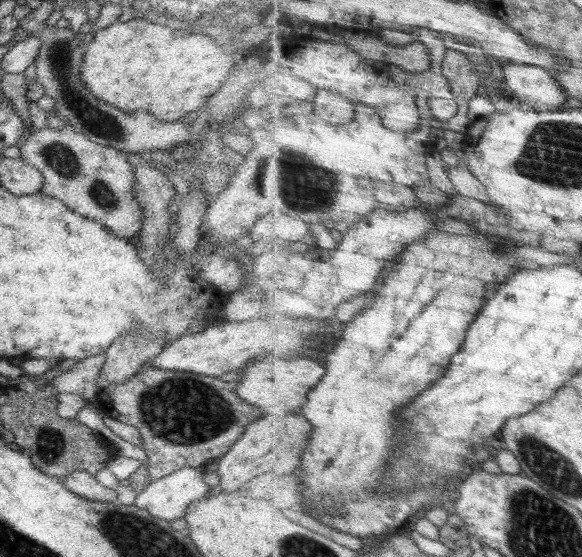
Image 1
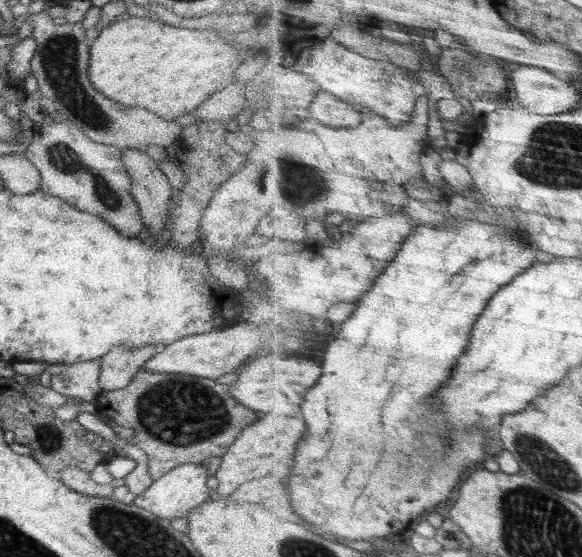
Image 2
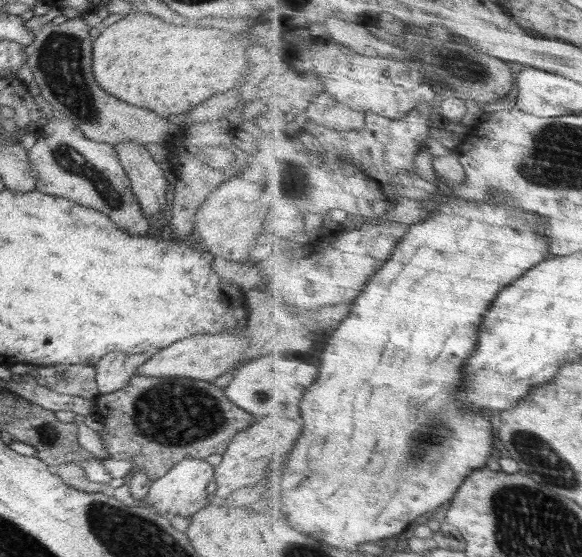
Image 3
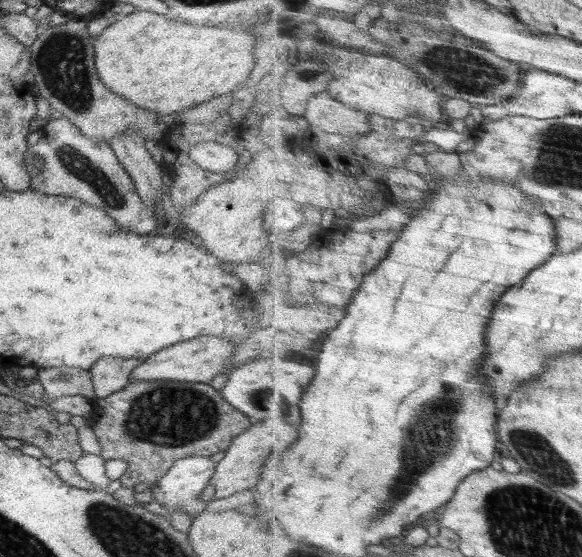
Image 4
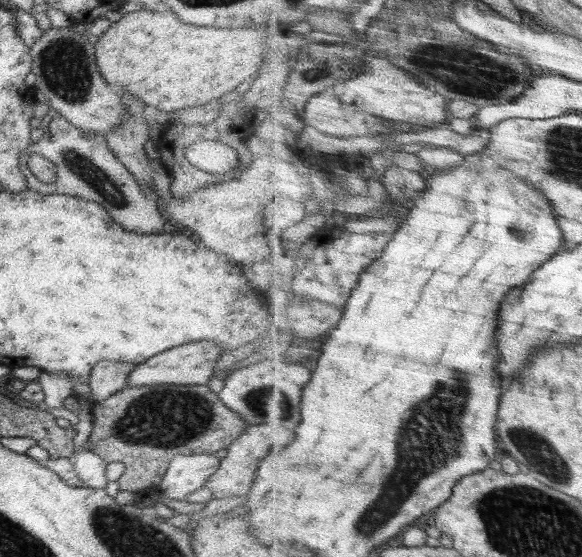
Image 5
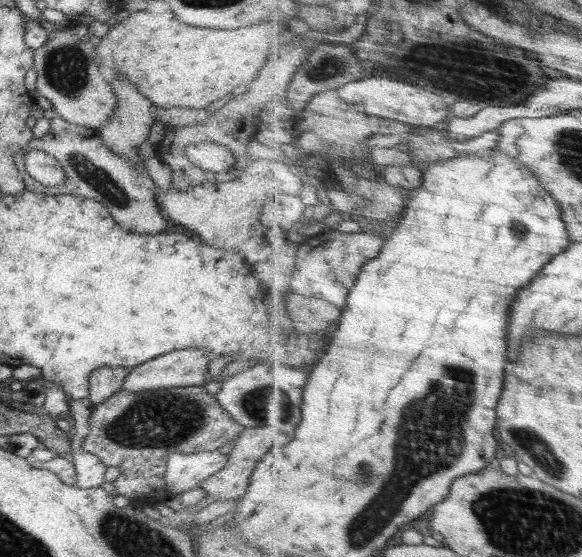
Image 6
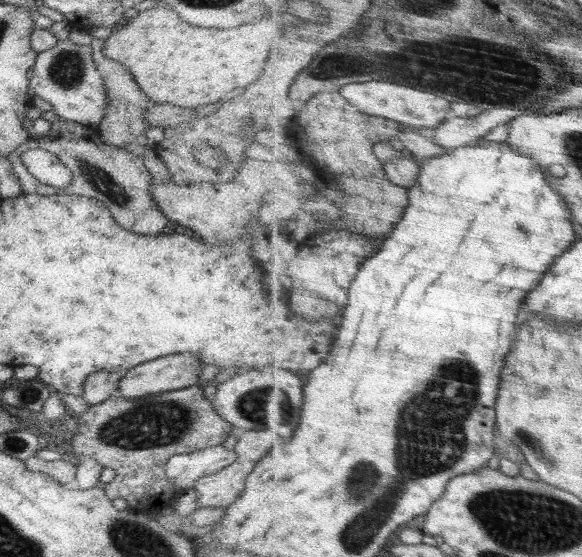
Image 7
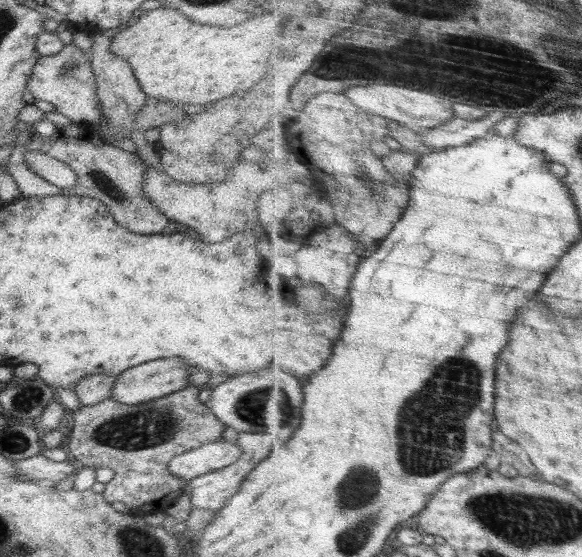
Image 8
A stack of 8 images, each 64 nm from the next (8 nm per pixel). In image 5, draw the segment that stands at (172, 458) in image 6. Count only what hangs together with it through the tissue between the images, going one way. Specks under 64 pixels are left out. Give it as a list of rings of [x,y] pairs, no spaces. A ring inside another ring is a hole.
[[[176,454],[158,486],[165,498],[184,500],[186,495],[206,484],[220,466],[220,458],[212,454]]]

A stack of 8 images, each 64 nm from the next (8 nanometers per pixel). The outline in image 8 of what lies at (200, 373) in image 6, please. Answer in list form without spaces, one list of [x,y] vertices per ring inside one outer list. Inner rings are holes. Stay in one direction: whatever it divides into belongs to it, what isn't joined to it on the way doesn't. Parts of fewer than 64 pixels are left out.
[[[160,358],[137,364],[121,372],[112,385],[111,398],[115,402],[126,405],[145,404],[150,400],[157,400],[160,396],[178,392],[190,384],[188,375],[192,374],[190,366],[180,358]]]

